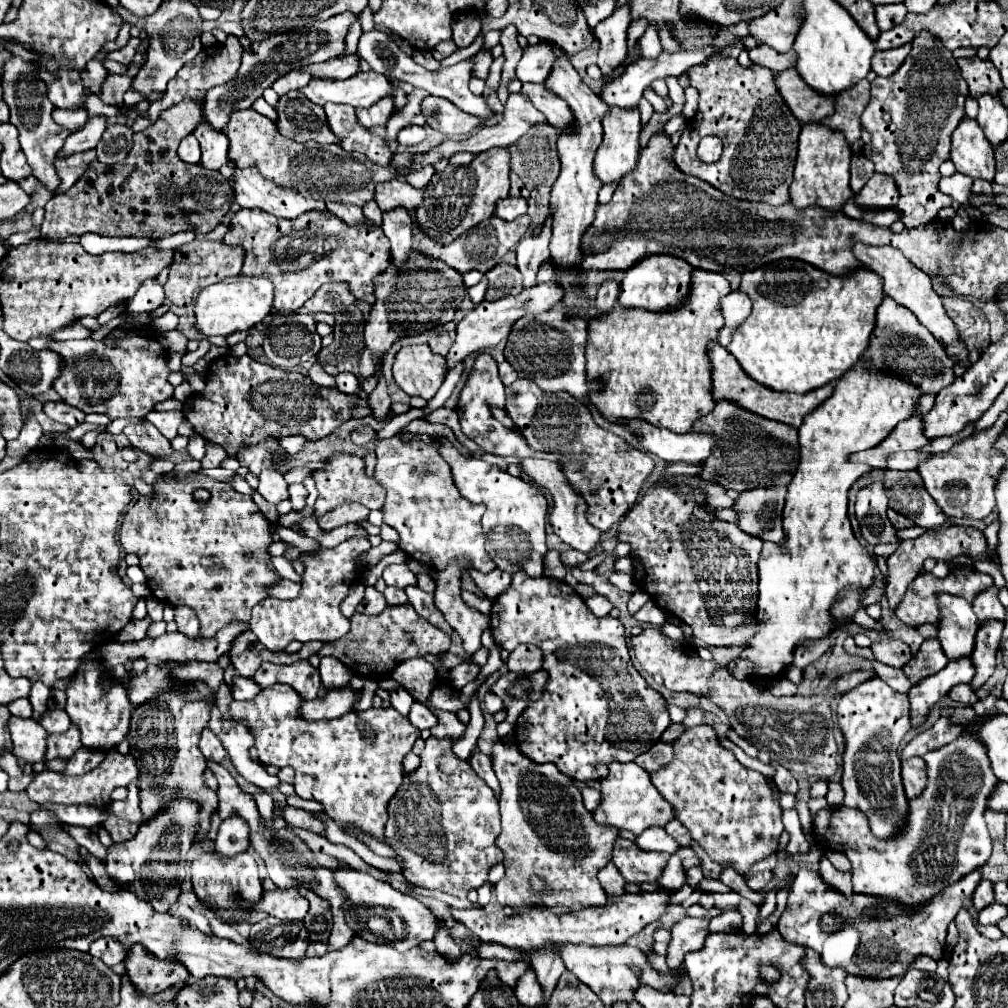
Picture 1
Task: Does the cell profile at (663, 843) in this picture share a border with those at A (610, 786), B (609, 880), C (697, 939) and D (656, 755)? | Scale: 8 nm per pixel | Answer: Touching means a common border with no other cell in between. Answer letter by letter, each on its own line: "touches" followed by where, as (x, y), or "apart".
A: touches (650, 827)
B: apart
C: apart
D: apart

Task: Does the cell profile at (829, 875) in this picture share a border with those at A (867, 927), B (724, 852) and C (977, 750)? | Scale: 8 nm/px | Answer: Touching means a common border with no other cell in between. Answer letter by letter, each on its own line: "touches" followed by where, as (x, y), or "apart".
A: touches (832, 886)
B: apart
C: touches (850, 882)

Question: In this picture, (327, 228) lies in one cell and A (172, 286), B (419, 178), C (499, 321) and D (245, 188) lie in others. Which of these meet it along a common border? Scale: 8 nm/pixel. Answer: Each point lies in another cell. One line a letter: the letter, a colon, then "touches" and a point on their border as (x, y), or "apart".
A: touches (242, 251)
B: apart
C: apart
D: touches (280, 216)

